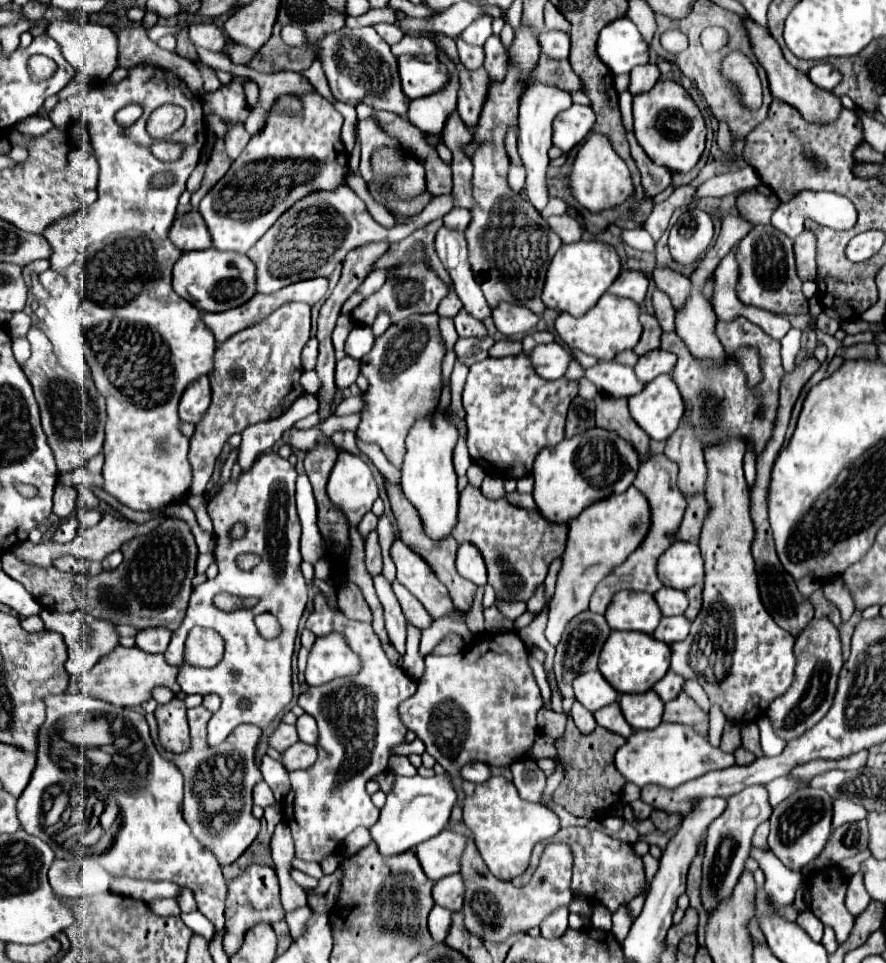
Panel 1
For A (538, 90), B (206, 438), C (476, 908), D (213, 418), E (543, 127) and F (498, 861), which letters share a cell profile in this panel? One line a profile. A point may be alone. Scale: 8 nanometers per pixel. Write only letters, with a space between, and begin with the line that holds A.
A E
B D
C
F

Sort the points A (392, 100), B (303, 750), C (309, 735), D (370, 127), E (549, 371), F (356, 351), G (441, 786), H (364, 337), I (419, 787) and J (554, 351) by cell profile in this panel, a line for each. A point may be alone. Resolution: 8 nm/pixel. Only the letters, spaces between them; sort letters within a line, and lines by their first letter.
A
B
C
D
E J
F H
G I

